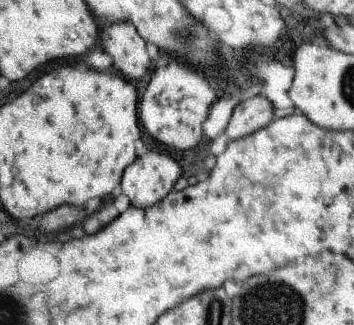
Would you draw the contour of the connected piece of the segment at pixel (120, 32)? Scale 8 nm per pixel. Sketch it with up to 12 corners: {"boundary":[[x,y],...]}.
{"boundary":[[105,22],[100,38],[125,78],[143,78],[151,58],[132,22]]}

